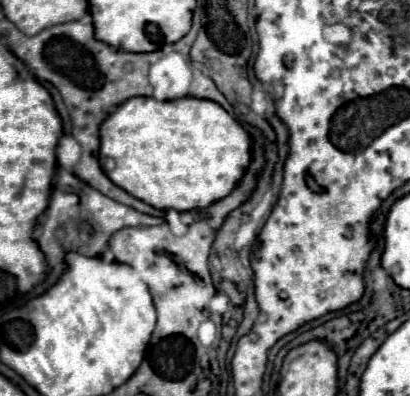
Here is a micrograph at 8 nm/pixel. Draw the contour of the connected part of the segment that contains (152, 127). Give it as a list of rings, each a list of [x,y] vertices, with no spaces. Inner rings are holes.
[[[129,98],[101,124],[101,164],[107,176],[131,196],[159,210],[195,210],[225,198],[243,176],[251,160],[249,134],[219,104],[201,98],[177,98],[159,102],[155,98]]]

